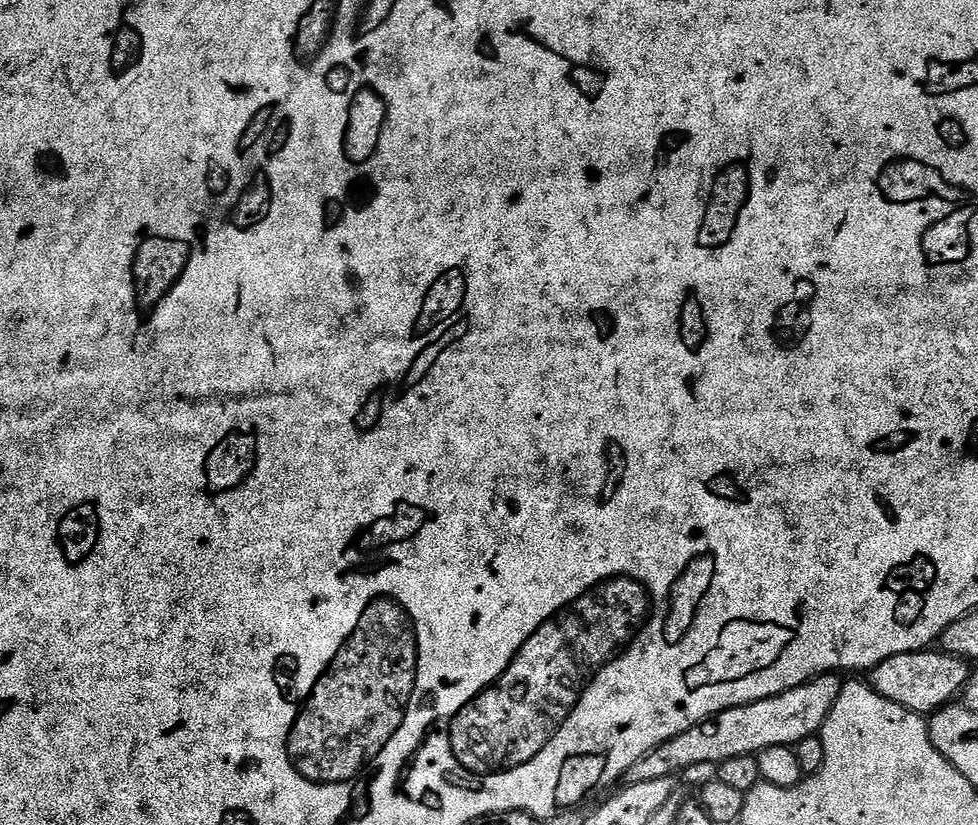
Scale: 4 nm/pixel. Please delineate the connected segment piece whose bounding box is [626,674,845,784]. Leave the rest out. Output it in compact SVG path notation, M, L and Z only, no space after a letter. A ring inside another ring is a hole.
M839 675L816 676L794 690L786 690L777 696L759 700L753 704L743 704L716 716L690 726L682 734L662 742L646 758L630 766L626 777L627 783L650 782L653 778L679 777L679 772L687 768L696 768L699 764L718 766L726 758L755 756L757 752L770 746L795 746L802 738L819 733L826 722L834 702L838 702L845 681Z

